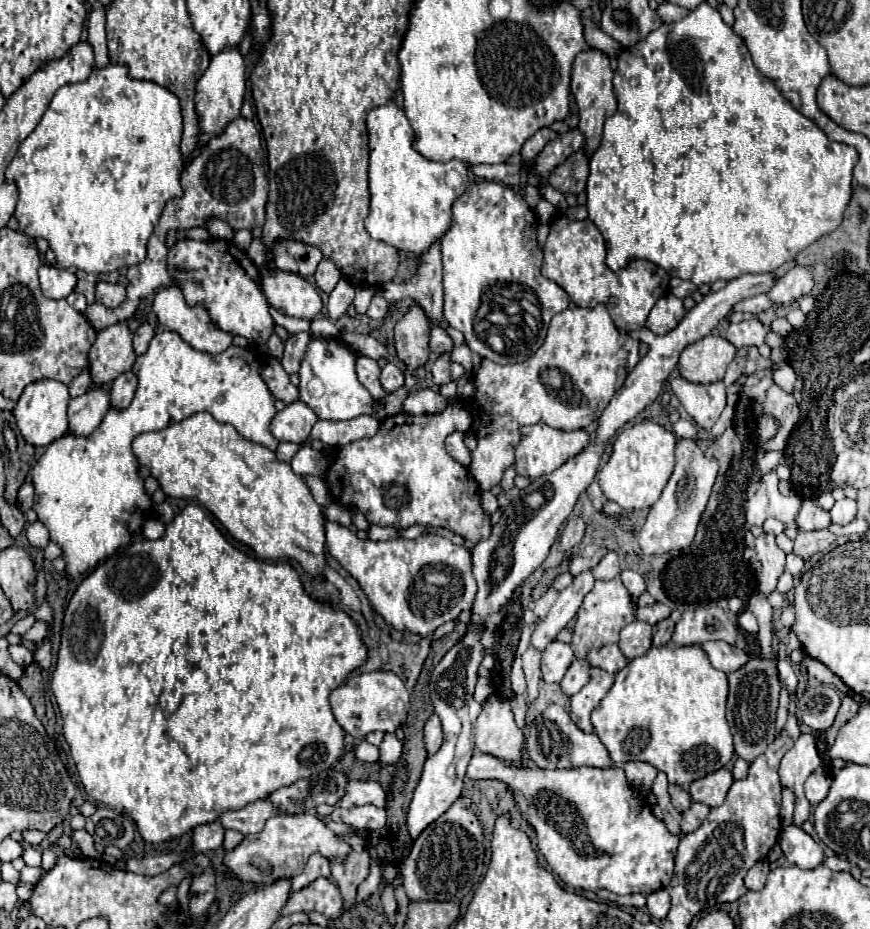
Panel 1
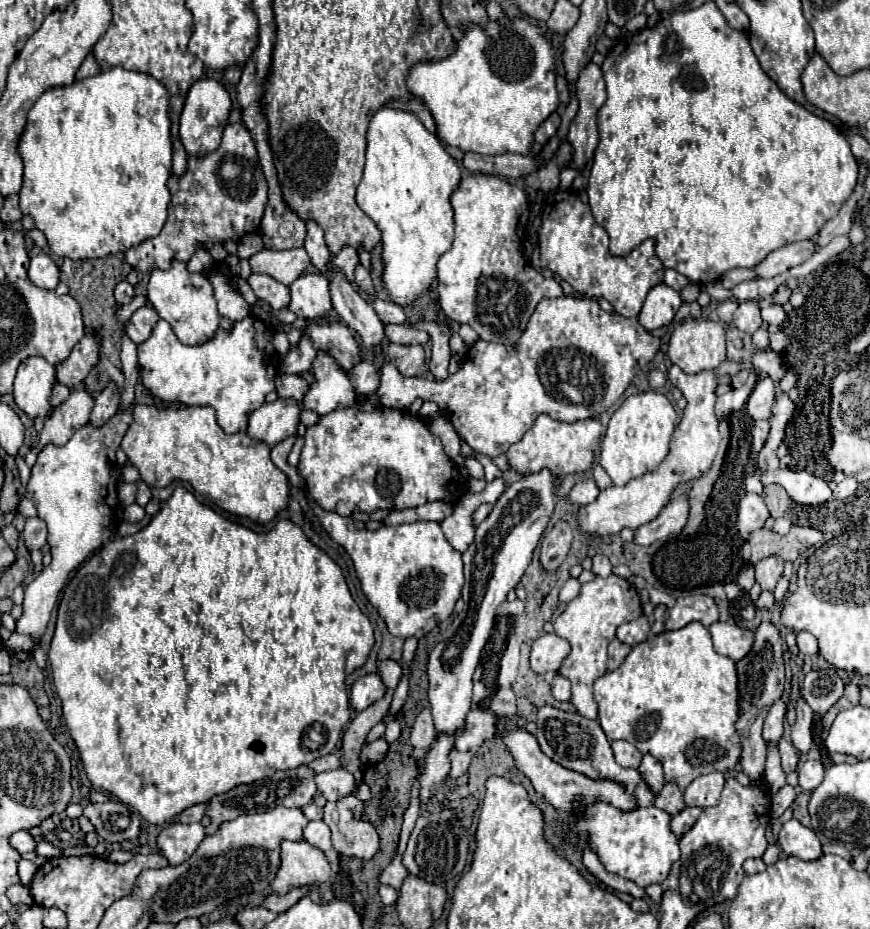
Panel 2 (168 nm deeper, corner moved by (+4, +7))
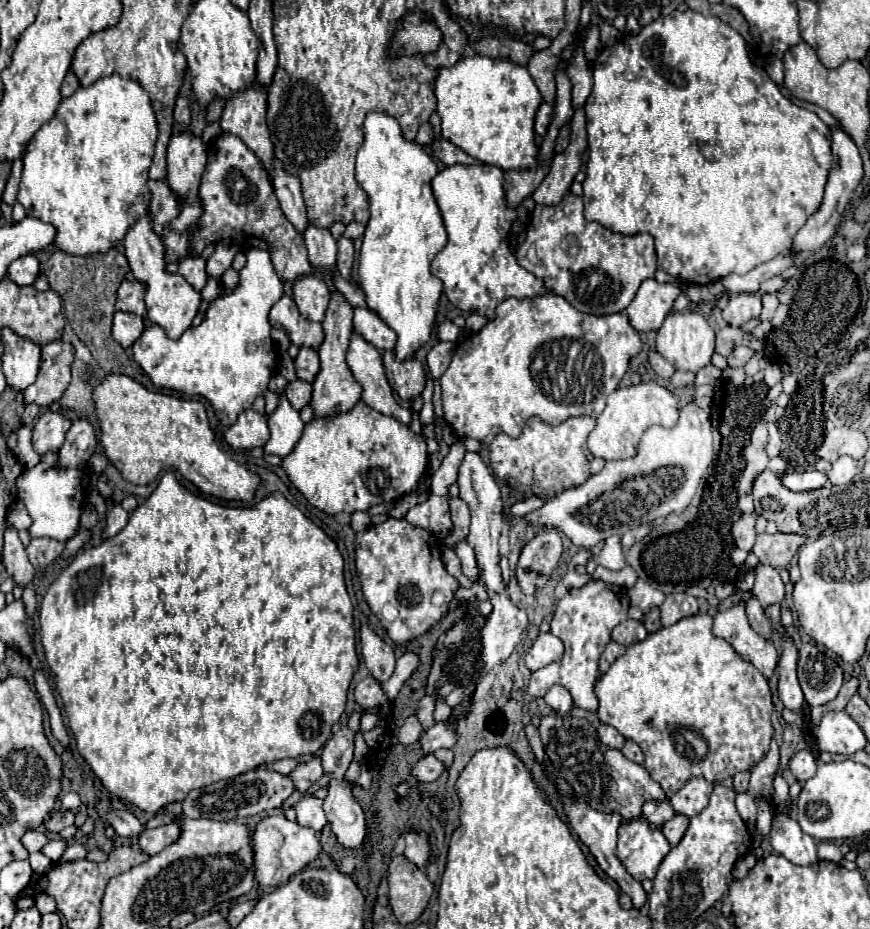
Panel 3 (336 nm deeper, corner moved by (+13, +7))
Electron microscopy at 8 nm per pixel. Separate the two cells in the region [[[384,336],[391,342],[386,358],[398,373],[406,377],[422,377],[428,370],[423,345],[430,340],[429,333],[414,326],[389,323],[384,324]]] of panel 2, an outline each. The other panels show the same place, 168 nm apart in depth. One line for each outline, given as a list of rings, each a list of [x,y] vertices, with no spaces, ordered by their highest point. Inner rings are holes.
[[[390,323],[384,324],[384,336],[389,342],[403,346],[424,345],[430,340],[426,330]]]
[[[389,343],[386,358],[402,376],[422,377],[428,370],[423,349],[423,345],[403,346]]]

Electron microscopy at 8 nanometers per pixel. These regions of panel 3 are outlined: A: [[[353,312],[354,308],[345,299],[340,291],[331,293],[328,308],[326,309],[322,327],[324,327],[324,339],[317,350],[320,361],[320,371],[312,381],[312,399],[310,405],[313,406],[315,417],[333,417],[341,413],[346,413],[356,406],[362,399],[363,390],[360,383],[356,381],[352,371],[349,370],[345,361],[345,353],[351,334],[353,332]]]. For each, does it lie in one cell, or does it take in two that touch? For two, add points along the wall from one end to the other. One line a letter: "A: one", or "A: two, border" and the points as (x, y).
A: one

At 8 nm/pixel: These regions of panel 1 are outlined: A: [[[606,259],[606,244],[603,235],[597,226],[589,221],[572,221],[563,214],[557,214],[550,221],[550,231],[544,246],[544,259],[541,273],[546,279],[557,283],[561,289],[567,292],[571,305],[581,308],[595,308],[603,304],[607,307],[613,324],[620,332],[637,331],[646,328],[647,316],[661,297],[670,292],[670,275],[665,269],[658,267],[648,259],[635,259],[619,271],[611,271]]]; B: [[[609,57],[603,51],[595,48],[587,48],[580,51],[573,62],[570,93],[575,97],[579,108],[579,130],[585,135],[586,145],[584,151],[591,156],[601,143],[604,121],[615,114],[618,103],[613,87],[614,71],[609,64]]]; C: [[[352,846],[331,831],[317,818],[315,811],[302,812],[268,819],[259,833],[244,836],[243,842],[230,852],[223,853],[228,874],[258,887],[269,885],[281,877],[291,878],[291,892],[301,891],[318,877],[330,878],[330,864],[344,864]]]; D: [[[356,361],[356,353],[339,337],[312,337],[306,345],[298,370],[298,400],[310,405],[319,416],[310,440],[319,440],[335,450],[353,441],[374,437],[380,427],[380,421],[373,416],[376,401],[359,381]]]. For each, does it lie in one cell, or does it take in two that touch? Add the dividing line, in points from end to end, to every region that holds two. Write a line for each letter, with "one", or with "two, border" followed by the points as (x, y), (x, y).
A: one
B: one
C: two, border (330, 863), (323, 856), (314, 853), (306, 861), (302, 870), (291, 878)
D: two, border (372, 416), (366, 413), (346, 420), (319, 420)

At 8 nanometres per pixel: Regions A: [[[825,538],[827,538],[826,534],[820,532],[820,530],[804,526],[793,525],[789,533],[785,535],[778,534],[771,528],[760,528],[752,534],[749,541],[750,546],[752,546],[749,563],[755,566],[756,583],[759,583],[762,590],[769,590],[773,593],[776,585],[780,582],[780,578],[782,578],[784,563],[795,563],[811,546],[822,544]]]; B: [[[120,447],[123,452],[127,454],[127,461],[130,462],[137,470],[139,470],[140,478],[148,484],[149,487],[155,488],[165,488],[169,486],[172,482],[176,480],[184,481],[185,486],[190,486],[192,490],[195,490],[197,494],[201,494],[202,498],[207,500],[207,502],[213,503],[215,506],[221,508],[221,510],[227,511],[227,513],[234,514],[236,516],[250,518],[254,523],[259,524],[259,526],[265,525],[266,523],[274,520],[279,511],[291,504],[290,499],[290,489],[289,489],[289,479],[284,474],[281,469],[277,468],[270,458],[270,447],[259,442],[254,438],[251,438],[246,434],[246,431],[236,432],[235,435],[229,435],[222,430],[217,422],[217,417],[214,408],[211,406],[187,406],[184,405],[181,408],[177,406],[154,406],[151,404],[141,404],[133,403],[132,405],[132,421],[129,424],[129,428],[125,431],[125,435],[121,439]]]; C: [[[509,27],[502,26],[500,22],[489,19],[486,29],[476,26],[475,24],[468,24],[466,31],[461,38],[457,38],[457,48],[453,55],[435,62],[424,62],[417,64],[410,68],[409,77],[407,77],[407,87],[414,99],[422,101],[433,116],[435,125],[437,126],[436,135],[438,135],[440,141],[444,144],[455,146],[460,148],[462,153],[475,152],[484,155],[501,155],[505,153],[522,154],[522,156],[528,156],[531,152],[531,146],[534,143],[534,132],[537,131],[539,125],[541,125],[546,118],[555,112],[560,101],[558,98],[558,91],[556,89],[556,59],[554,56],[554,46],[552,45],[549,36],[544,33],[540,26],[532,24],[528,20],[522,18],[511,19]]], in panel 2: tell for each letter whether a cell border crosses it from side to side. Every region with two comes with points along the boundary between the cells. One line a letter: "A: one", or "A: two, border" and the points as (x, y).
A: two, border (784, 562), (776, 555), (768, 555), (754, 565)
B: one
C: one

